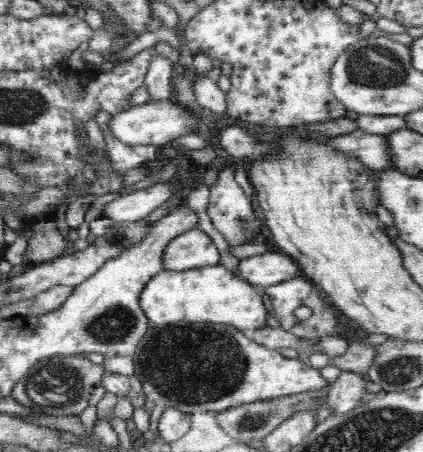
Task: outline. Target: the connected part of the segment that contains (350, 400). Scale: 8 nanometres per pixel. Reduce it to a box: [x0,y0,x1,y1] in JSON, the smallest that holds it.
[325,370,365,416]

